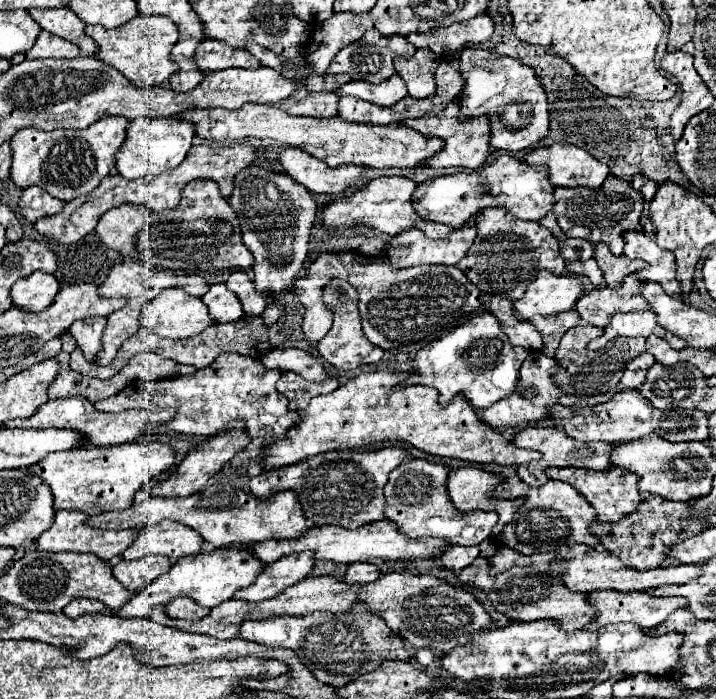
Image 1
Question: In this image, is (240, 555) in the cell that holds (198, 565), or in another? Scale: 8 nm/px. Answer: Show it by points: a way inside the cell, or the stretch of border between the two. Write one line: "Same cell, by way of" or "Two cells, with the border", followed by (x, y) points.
Same cell, by way of (200, 571)

